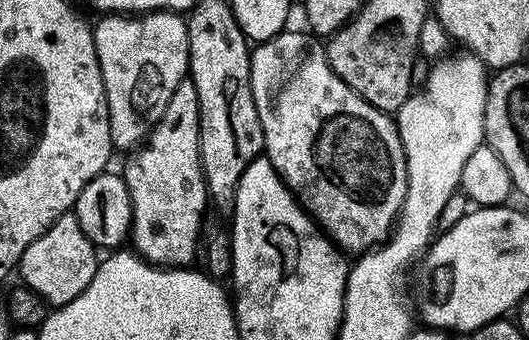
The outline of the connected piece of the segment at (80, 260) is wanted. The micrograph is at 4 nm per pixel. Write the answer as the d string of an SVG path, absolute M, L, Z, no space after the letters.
M69 213L58 217L38 241L34 241L22 253L18 264L18 275L21 275L23 286L44 298L49 308L65 307L74 297L78 297L90 285L98 266L98 251L92 242L82 233L78 217Z

